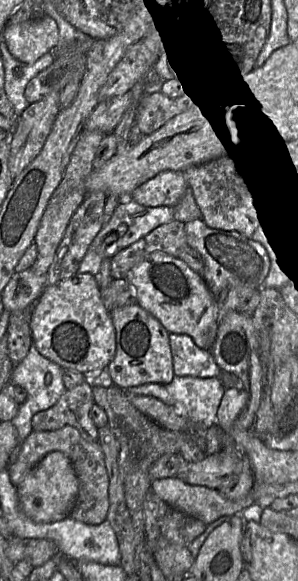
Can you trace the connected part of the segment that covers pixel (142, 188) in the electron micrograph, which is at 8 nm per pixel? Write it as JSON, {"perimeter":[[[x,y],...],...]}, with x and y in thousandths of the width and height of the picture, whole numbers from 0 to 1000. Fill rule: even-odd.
{"perimeter":[[[554,293],[450,325],[436,339],[483,355],[584,356],[631,322],[614,294]]]}

